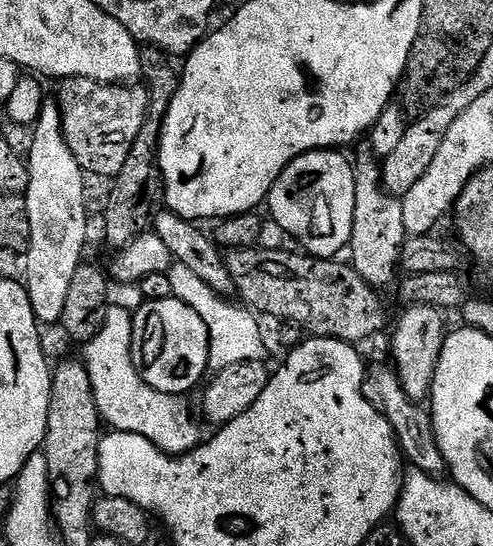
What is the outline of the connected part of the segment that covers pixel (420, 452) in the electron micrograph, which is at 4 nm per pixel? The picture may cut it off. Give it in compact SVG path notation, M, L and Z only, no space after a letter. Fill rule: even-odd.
M370 365L367 370L367 378L370 383L373 381L373 390L377 393L376 401L379 403L379 409L391 424L393 437L404 461L414 470L422 470L434 476L444 475L447 467L444 454L436 442L436 432L430 411L422 403L413 402L407 396L407 392L403 392L403 384L392 365Z

